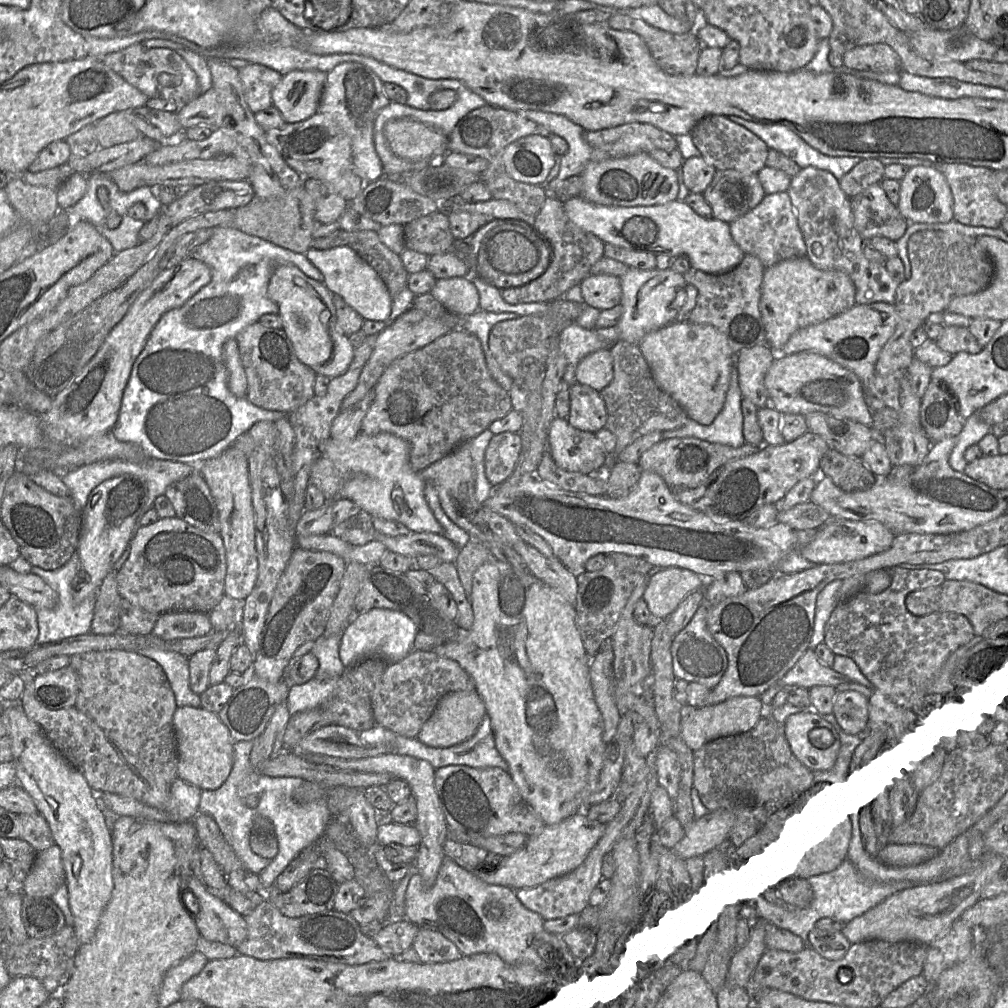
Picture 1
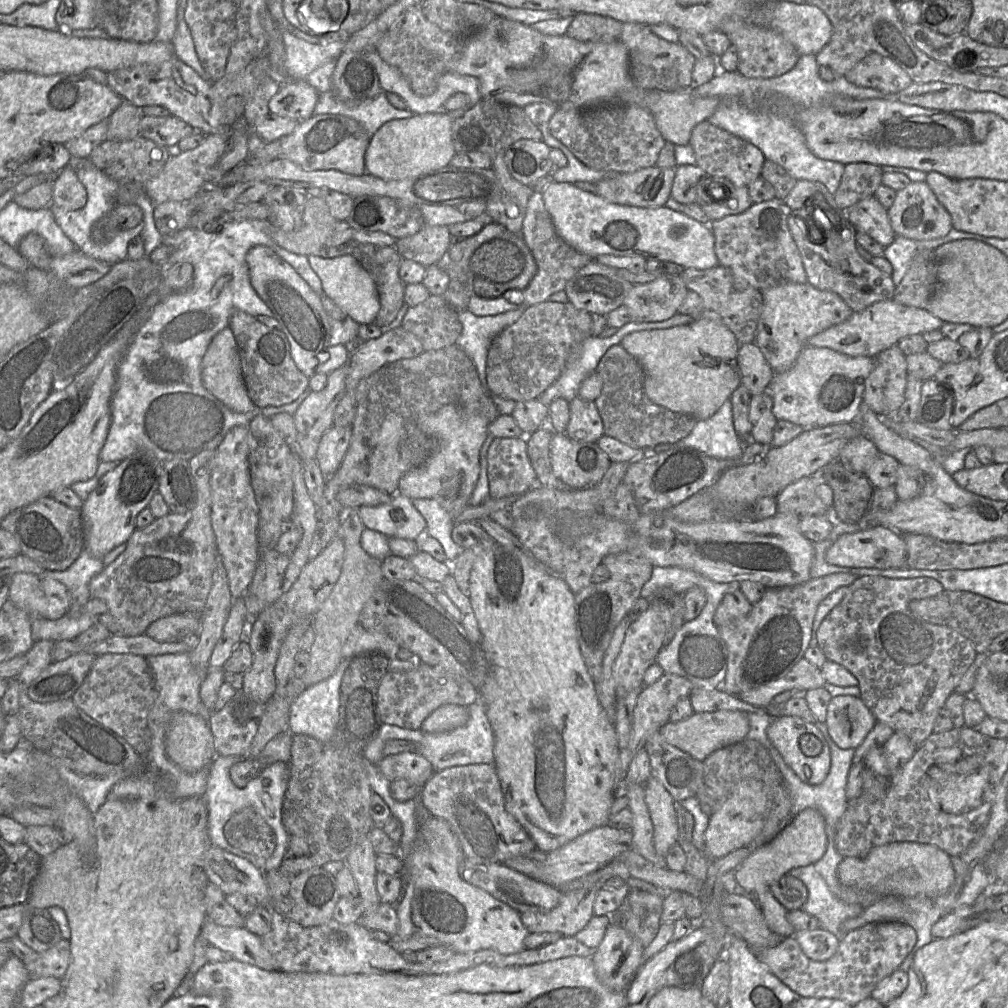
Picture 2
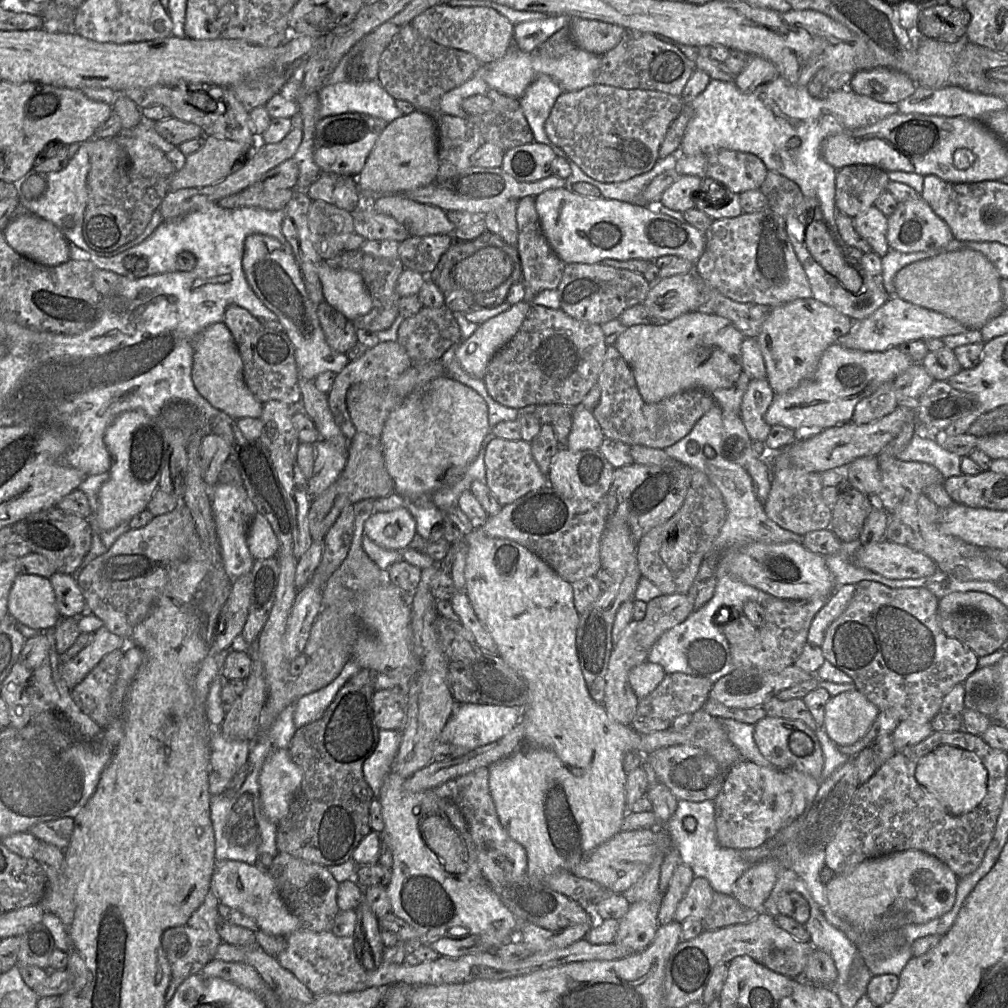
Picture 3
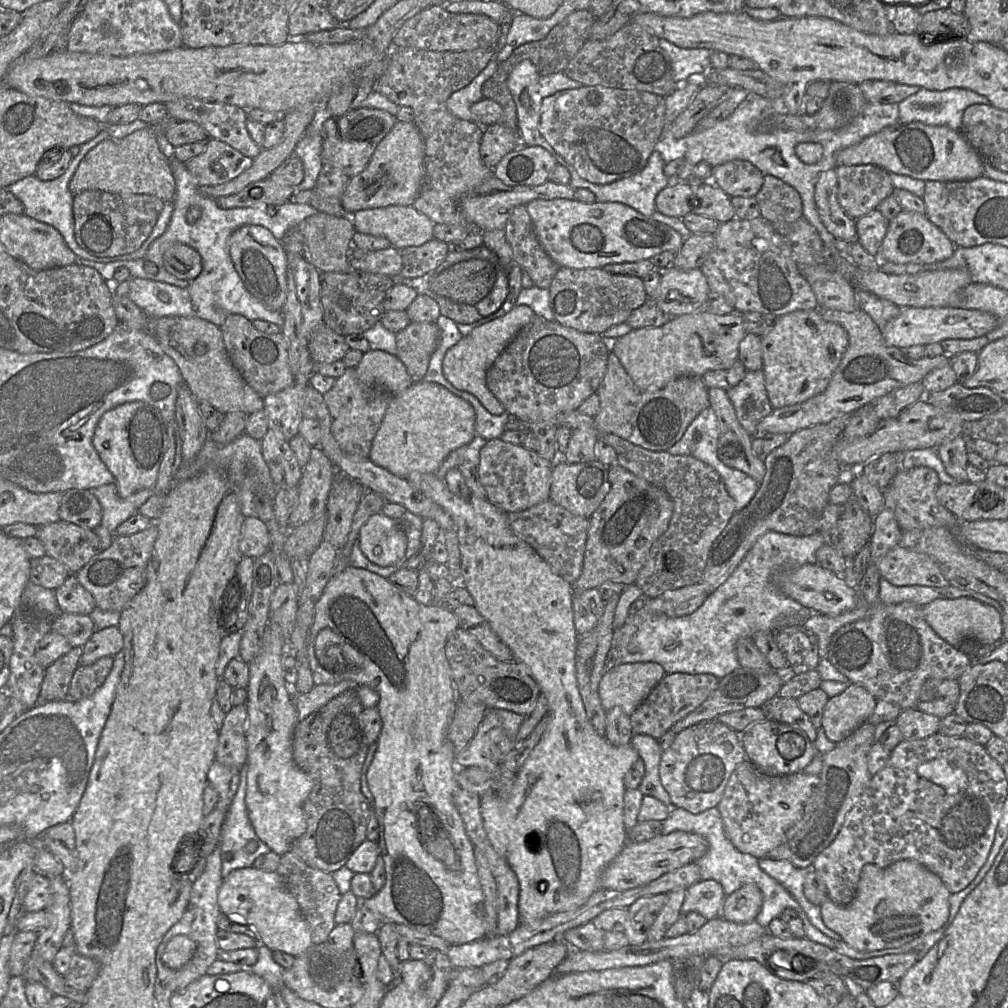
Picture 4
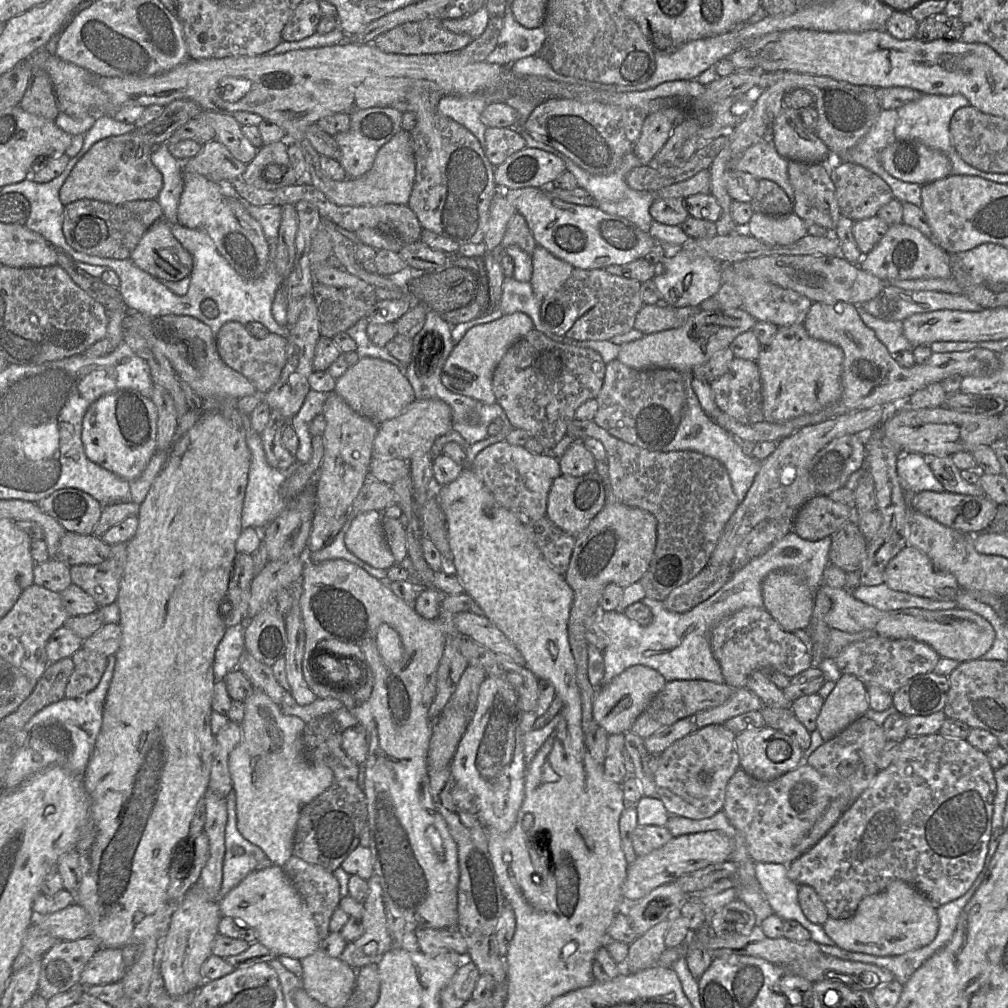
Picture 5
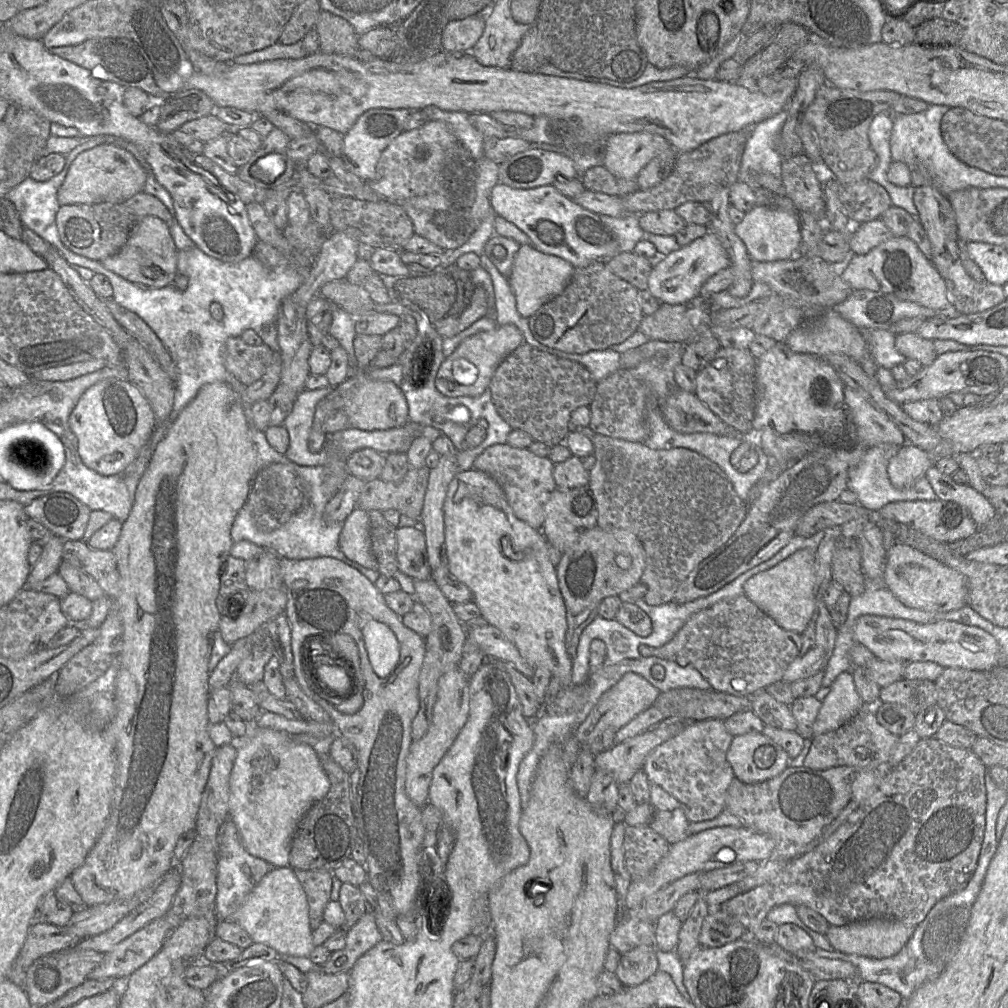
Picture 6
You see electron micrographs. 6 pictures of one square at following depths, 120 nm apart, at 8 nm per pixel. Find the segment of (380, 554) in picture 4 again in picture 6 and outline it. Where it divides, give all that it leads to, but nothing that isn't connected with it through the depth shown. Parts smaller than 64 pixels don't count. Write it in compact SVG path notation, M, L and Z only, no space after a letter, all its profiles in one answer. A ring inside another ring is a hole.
M357 507L346 518L339 537L339 548L349 560L377 570L378 563L372 551L368 512Z

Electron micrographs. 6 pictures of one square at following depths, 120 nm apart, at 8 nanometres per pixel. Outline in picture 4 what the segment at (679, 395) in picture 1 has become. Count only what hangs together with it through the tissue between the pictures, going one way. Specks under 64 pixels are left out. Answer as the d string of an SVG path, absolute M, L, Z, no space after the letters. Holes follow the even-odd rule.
M697 311L673 317L660 327L632 329L617 338L613 352L639 389L655 391L681 376L701 377L708 371L729 369L739 359L739 344L746 334L742 316L738 312L716 315Z

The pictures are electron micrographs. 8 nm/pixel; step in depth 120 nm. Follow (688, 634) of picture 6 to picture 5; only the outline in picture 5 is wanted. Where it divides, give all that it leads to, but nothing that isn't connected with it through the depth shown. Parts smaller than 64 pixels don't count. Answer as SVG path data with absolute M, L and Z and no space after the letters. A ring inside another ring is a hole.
M745 607L741 610L721 619L719 622L717 622L710 630L709 633L709 641L711 650L713 653L713 656L718 661L721 671L724 677L724 683L726 683L728 686L730 686L733 689L739 689L742 687L746 687L747 679L749 675L754 670L762 670L765 668L774 668L778 670L779 672L783 673L789 678L792 678L796 676L797 674L809 669L812 667L812 641L811 638L806 630L795 630L795 631L785 631L781 628L779 623L770 615L770 613L764 609L764 608L757 608L757 607Z

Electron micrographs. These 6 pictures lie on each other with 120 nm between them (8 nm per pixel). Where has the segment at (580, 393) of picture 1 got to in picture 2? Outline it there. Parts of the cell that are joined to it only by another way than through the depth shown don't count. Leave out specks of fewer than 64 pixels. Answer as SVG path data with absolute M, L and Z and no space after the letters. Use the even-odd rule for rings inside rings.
M576 396L570 401L570 420L566 435L580 442L597 442L604 435L604 425L595 401Z

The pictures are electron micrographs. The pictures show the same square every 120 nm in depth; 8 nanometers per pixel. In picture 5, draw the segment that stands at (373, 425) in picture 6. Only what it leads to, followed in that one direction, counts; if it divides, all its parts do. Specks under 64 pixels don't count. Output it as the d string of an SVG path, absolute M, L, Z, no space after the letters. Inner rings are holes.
M362 357L336 380L334 392L355 412L378 425L401 414L415 399L414 390L399 368L382 359Z

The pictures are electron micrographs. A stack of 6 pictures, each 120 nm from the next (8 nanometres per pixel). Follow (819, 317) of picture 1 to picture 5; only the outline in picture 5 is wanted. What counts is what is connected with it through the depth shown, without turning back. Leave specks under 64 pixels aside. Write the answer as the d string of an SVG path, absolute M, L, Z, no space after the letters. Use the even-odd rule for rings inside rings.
M803 324L778 327L774 337L761 347L756 361L762 385L764 420L784 422L820 411L839 400L843 360L840 347L812 338Z

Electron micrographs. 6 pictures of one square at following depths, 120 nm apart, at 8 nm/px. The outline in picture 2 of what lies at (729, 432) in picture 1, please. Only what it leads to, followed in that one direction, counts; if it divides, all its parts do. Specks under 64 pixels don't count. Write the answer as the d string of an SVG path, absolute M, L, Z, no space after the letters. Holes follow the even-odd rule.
M728 399L711 417L698 421L688 436L675 443L658 444L647 453L689 447L714 458L738 460L744 446L743 439L734 429L732 406Z

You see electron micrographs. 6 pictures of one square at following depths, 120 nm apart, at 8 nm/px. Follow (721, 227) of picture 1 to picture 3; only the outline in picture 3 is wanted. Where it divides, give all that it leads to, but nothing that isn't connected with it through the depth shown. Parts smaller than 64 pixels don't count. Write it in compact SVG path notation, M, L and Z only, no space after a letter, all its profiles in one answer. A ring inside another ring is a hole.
M562 187L537 195L535 208L544 236L565 264L595 264L604 259L654 261L665 255L696 263L705 249L705 233L686 221L620 200L590 198Z

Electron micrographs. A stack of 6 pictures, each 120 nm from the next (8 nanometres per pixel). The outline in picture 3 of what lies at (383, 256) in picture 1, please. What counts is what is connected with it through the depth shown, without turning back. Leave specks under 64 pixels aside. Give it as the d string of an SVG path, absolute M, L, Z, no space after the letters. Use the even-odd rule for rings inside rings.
M360 249L344 250L333 258L324 260L327 266L335 269L351 270L359 273L372 299L372 308L369 313L360 316L352 321L355 329L364 329L378 332L388 329L398 316L399 298L396 291L396 283L401 275L404 266L397 258L382 258L363 253Z

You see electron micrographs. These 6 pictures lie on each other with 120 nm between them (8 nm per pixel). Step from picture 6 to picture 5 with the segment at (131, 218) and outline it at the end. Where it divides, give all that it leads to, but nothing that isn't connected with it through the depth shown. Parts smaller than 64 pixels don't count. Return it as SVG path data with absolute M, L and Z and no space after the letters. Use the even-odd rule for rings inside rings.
M81 199L64 207L63 233L67 243L76 251L103 258L127 259L145 232L161 218L163 209L157 199L120 204Z

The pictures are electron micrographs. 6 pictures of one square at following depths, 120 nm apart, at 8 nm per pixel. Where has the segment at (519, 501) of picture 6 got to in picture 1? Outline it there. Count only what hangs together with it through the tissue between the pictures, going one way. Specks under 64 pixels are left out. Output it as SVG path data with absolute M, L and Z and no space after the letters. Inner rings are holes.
M503 432L490 440L485 452L486 475L494 488L513 474L522 450L520 433Z

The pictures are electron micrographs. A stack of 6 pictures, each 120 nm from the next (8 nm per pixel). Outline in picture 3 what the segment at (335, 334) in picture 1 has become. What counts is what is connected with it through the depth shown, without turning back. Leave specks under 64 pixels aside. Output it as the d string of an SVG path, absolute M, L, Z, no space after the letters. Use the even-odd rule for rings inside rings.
M264 234L247 236L242 268L253 292L277 316L283 331L293 344L294 359L300 376L314 380L318 374L326 371L338 374L349 363L346 353L334 352L327 344L317 316L317 305L309 298L305 281L288 243L283 245L276 238Z

